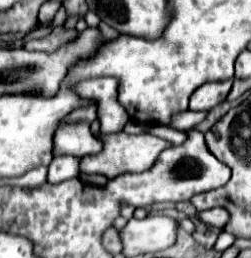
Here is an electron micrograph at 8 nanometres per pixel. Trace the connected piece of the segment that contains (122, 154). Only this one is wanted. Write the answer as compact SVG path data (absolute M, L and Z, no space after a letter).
M117 132L117 134L97 134L99 142L103 142L101 152L91 154L81 158L79 162L79 172L81 174L101 174L107 180L117 178L117 174L129 174L129 172L145 172L149 170L149 166L153 166L153 162L157 160L157 156L161 154L161 150L165 150L167 146L171 146L169 142L151 136L151 134L125 134L125 132Z

